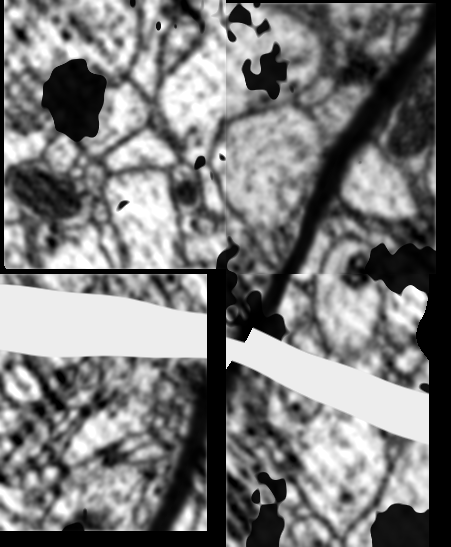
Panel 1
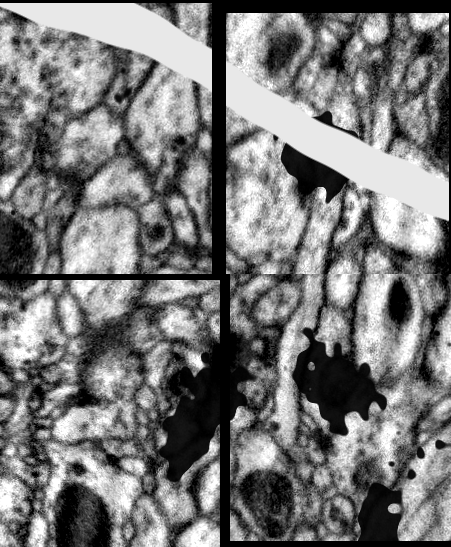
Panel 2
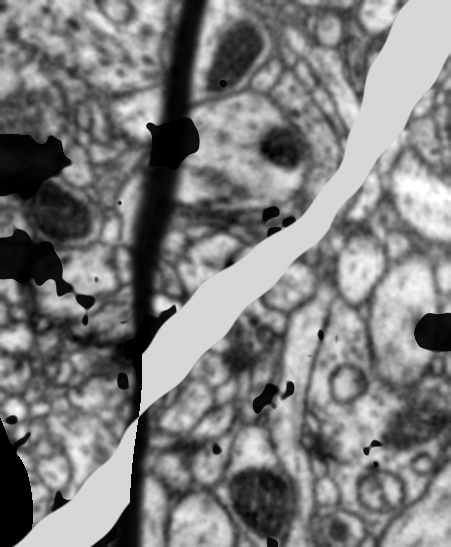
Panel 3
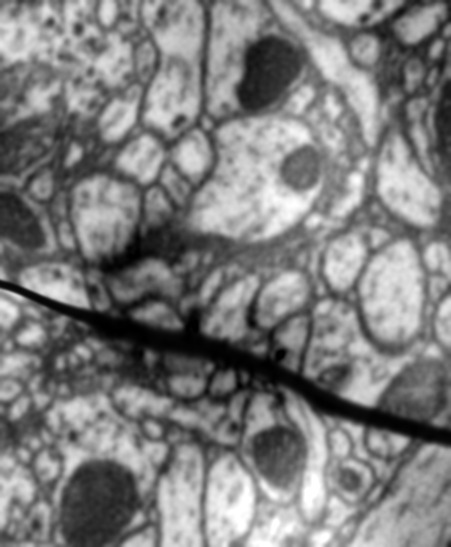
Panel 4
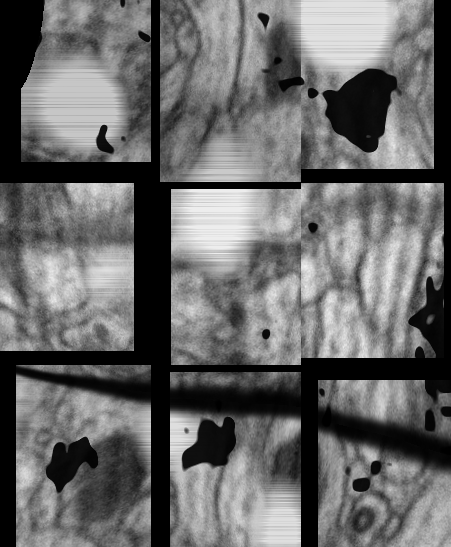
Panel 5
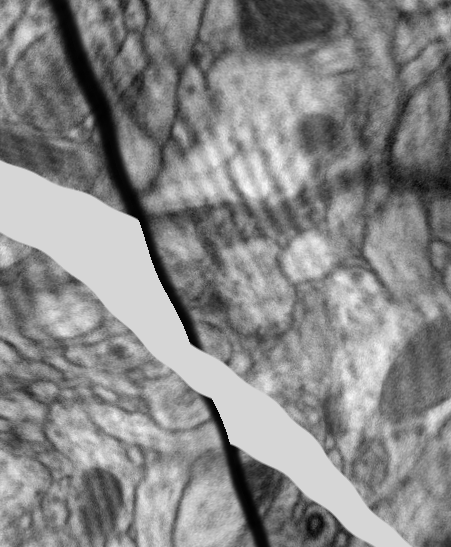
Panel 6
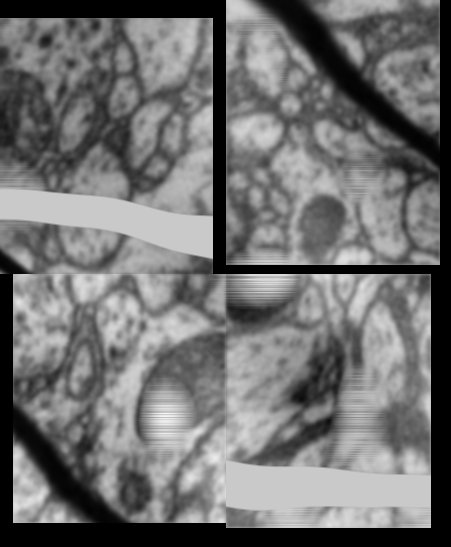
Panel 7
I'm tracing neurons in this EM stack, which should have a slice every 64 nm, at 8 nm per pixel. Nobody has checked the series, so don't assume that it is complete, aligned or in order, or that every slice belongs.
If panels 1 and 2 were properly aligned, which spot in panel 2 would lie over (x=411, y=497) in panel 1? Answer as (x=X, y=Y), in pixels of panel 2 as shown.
(x=426, y=479)

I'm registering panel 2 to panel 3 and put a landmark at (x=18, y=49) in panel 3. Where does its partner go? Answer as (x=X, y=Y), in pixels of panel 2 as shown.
(x=0, y=92)

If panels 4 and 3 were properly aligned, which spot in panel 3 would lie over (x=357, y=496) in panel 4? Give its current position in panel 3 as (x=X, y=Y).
(x=347, y=546)

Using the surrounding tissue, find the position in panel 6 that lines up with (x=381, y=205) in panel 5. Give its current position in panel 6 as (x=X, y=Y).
(x=383, y=187)

